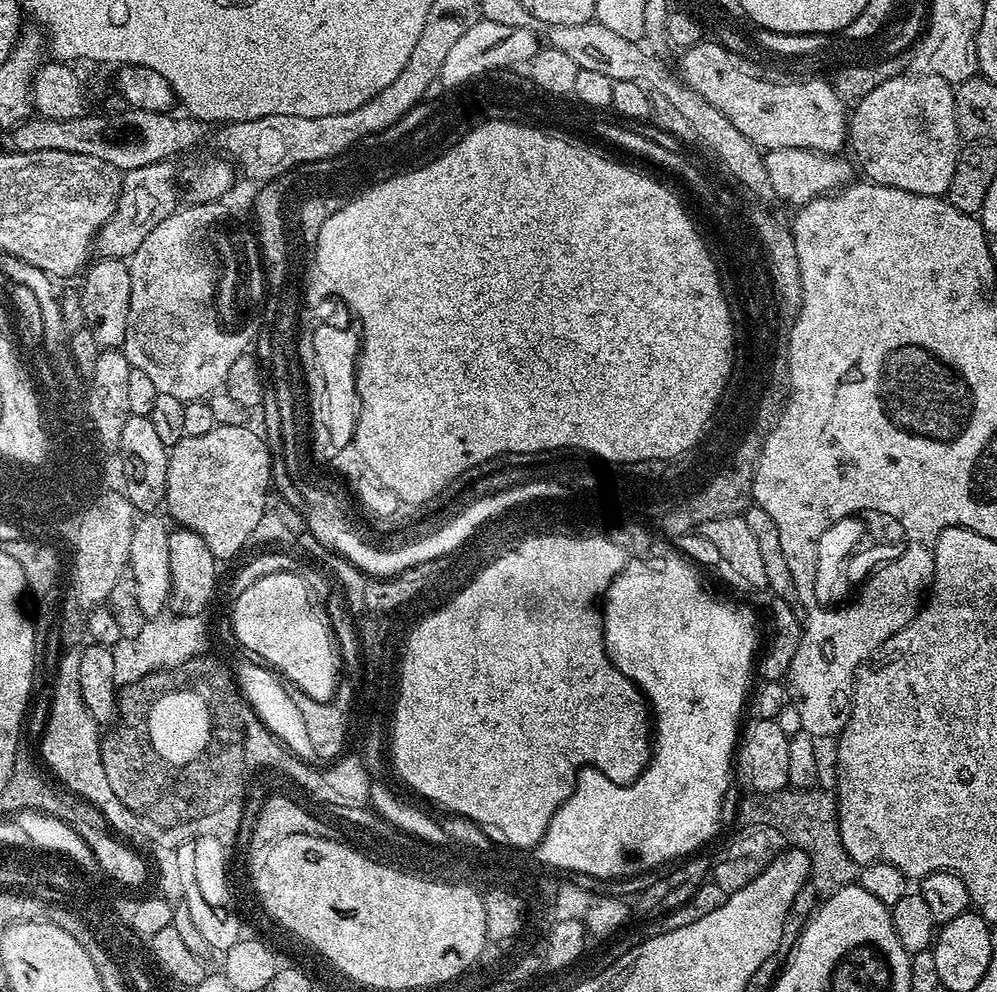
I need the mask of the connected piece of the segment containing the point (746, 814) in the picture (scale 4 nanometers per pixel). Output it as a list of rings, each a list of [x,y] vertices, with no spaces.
[[[817,786],[809,789],[788,788],[782,792],[770,795],[745,795],[745,799],[738,806],[738,821],[740,826],[764,824],[776,828],[785,843],[797,851],[808,856],[809,885],[815,889],[817,895],[829,896],[839,888],[855,883],[860,876],[861,865],[850,858],[850,854],[842,846],[839,827],[839,799],[835,791],[824,791]]]

